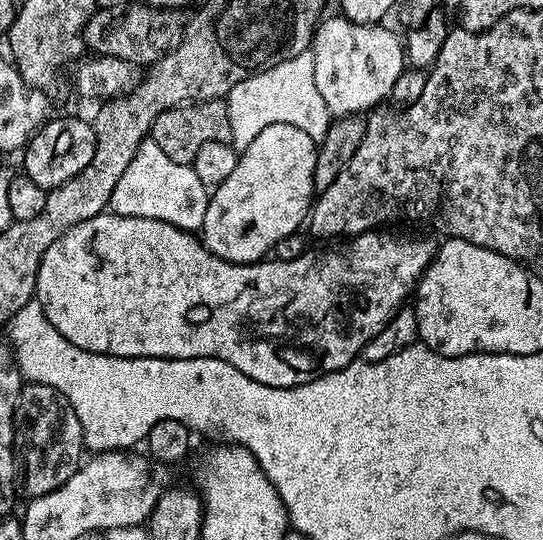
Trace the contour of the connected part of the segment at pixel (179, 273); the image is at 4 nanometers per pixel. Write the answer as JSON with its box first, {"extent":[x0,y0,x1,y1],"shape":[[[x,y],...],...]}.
{"extent":[35,211,437,389],"shape":[[[105,211],[94,215],[94,219],[86,219],[62,239],[50,243],[46,255],[42,255],[42,263],[38,267],[38,279],[36,280],[35,300],[40,302],[46,319],[62,335],[62,339],[70,339],[74,347],[82,347],[82,351],[94,351],[104,353],[107,357],[161,357],[162,359],[202,359],[203,357],[217,357],[230,367],[238,367],[242,375],[250,375],[258,383],[266,383],[270,387],[282,387],[289,389],[302,383],[310,383],[323,373],[333,373],[342,367],[346,367],[351,361],[357,360],[363,354],[366,343],[394,315],[399,309],[405,308],[404,301],[413,296],[420,277],[428,270],[428,265],[436,257],[437,242],[432,242],[428,237],[407,237],[404,233],[384,233],[388,231],[369,231],[360,233],[351,238],[350,243],[341,253],[315,253],[309,251],[303,253],[298,259],[289,261],[277,261],[265,259],[254,261],[250,265],[239,265],[233,261],[222,259],[214,255],[204,246],[203,240],[191,232],[172,226],[170,223],[160,222],[158,219],[128,218],[126,215],[118,215],[111,211]]]}

